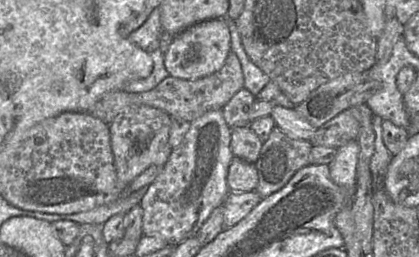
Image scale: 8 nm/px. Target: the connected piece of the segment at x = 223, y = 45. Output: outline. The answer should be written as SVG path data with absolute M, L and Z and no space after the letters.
M225 19L206 20L194 24L175 36L164 56L170 76L198 80L219 71L231 51L230 30Z

